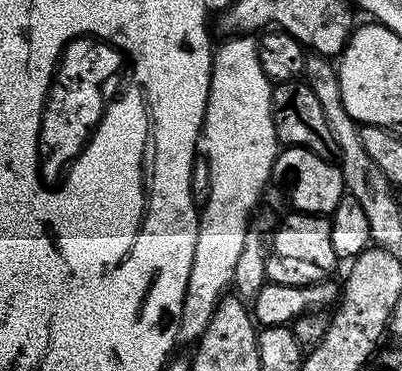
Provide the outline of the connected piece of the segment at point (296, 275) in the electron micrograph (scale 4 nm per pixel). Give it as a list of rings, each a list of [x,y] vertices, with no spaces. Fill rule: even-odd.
[[[290,212],[282,223],[273,227],[268,239],[266,252],[266,281],[284,284],[285,286],[316,286],[319,282],[327,281],[330,273],[340,266],[336,256],[336,248],[332,248],[332,228],[329,217],[321,214],[299,214]]]

